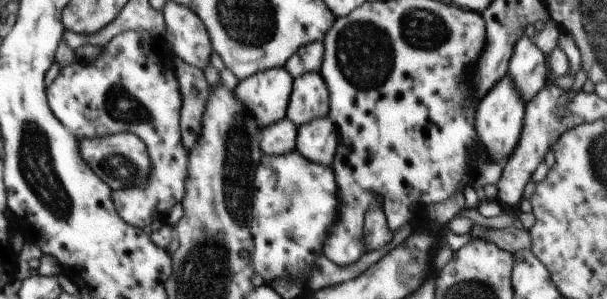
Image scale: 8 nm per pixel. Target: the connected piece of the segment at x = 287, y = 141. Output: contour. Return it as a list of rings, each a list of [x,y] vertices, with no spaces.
[[[289,118],[264,127],[261,130],[263,139],[260,141],[260,149],[267,155],[287,155],[295,151],[297,130],[298,127]]]

